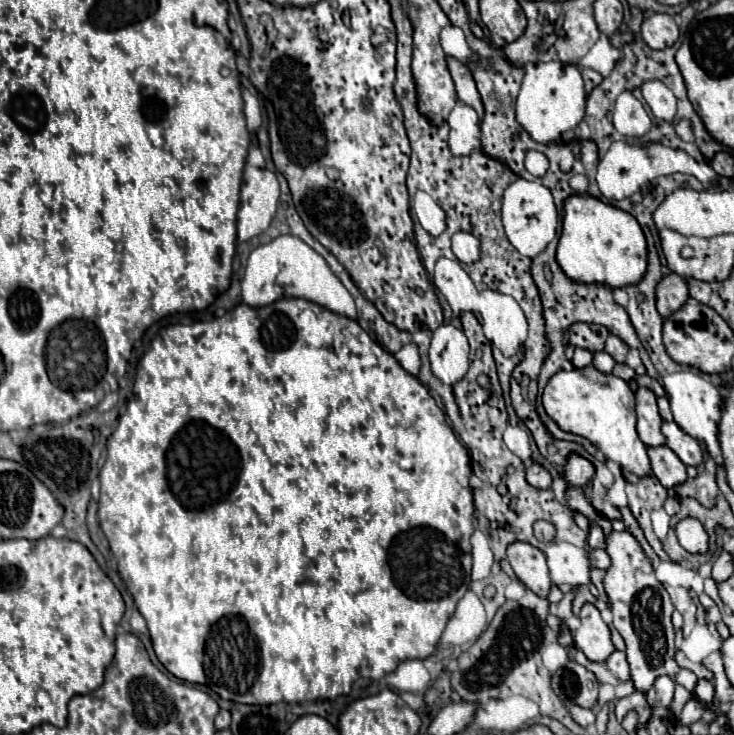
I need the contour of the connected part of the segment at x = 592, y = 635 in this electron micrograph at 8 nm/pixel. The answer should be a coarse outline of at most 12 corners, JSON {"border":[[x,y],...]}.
{"border":[[592,603],[582,605],[576,647],[590,661],[614,651],[610,629]]}

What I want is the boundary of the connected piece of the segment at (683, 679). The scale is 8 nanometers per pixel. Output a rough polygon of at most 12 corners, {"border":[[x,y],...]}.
{"border":[[680,669],[676,679],[692,693],[698,677],[688,669]]}

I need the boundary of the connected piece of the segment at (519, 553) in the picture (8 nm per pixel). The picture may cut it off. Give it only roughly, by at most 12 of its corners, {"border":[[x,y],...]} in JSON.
{"border":[[514,541],[506,559],[514,575],[540,597],[552,581],[546,555]]}

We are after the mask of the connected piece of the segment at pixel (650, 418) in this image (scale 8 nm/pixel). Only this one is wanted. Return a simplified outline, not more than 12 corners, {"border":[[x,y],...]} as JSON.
{"border":[[636,391],[638,435],[644,445],[664,445],[656,395]]}

